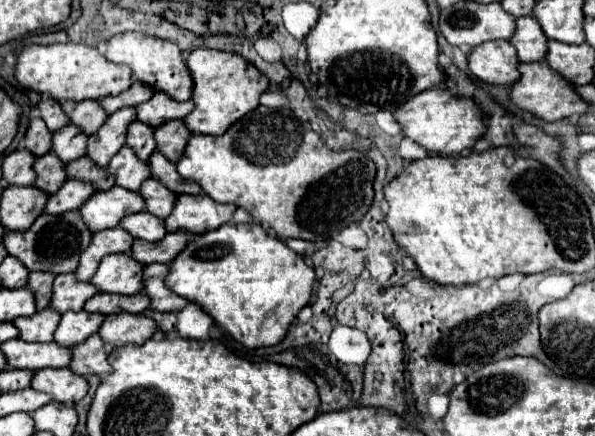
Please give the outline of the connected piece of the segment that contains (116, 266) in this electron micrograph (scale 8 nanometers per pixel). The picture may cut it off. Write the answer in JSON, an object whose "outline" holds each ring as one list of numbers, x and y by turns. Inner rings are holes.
{"outline":[[128,253,106,255,92,277,92,283,102,293,134,295,140,293,140,283,144,283,144,277,140,275,142,269,144,265,136,263,136,259,132,259]]}

